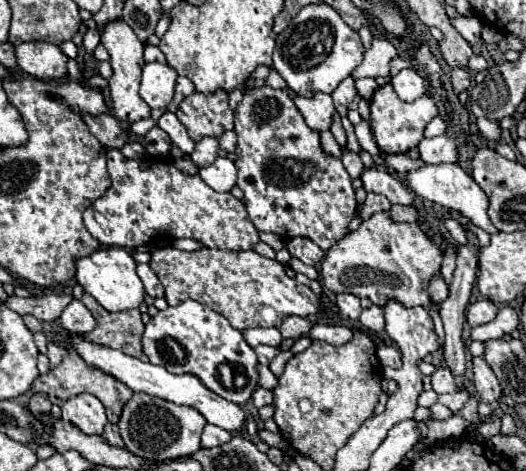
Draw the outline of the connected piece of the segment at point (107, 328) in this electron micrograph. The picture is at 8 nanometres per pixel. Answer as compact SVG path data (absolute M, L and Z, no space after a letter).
M84 292L82 302L94 314L98 326L88 334L88 340L96 340L98 344L116 346L130 356L142 356L142 332L144 324L140 318L140 310L124 310L124 312L108 312L104 310L90 294Z

